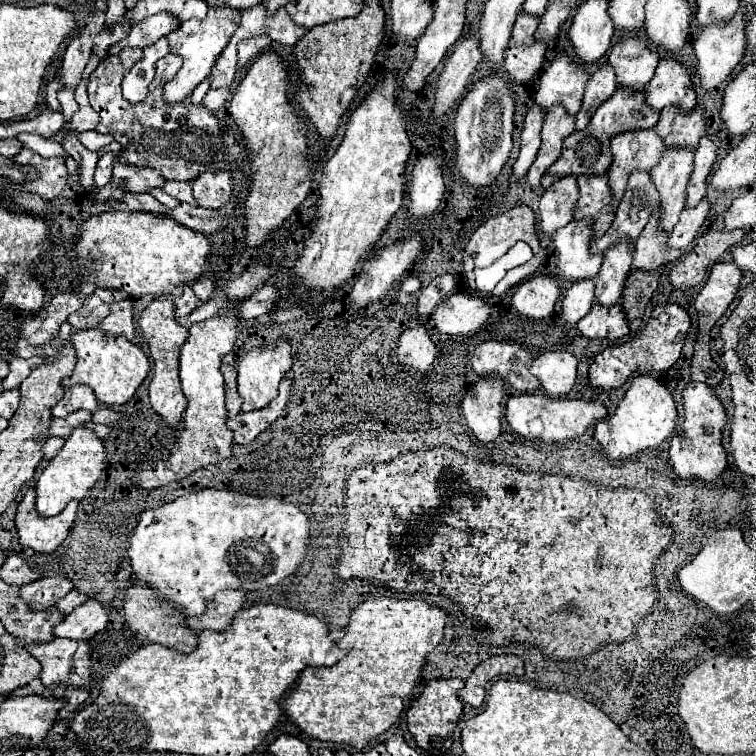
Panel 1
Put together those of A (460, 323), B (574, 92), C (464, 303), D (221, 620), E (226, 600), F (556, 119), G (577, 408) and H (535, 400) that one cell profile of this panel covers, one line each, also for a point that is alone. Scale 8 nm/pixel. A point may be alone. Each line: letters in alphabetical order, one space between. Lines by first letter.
A C
B
D E
F
G H

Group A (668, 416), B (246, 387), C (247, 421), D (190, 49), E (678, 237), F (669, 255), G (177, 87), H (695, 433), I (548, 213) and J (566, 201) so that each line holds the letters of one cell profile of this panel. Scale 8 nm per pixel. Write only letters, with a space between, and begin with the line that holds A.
A
B
C
D G
E
F
H
I J

